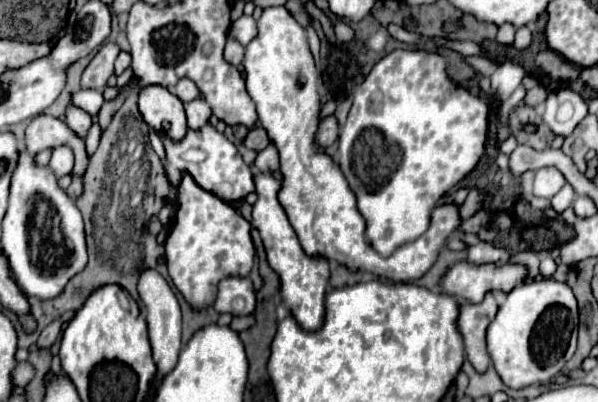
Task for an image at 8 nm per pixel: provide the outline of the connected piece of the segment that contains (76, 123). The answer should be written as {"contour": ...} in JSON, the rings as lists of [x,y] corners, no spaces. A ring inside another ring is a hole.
{"contour":[[[69,105],[67,115],[65,115],[65,123],[67,123],[67,127],[69,127],[77,137],[85,139],[87,133],[89,133],[89,127],[93,125],[93,119],[91,119],[89,113],[85,113],[85,111]]]}

